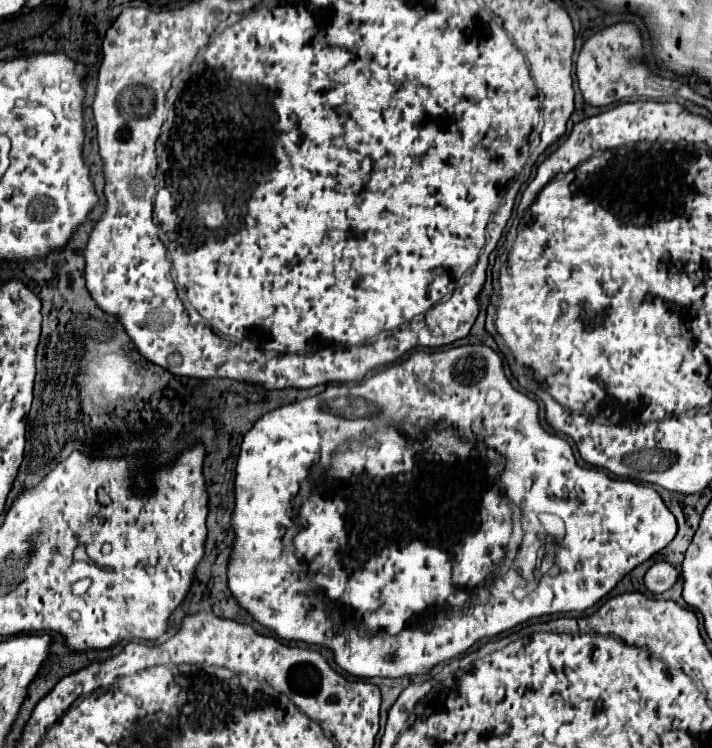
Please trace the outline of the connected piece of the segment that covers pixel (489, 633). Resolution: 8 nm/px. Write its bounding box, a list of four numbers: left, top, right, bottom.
[228,343,678,679]

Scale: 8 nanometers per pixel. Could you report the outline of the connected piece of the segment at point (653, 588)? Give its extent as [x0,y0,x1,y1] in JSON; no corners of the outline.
[644,561,678,595]

